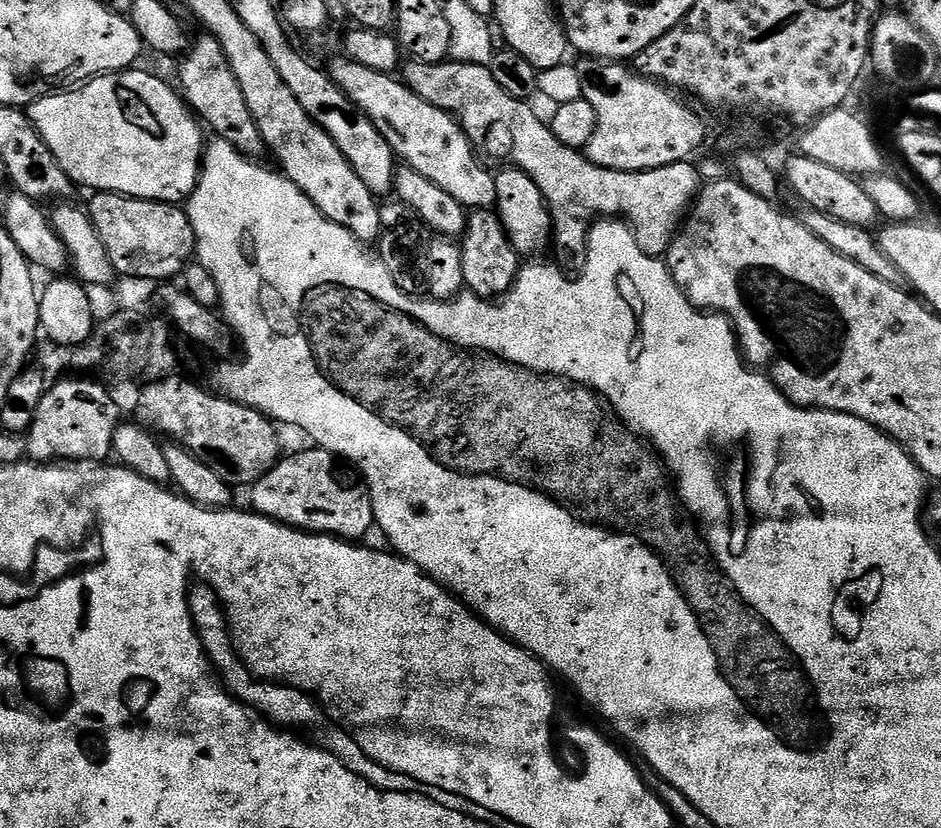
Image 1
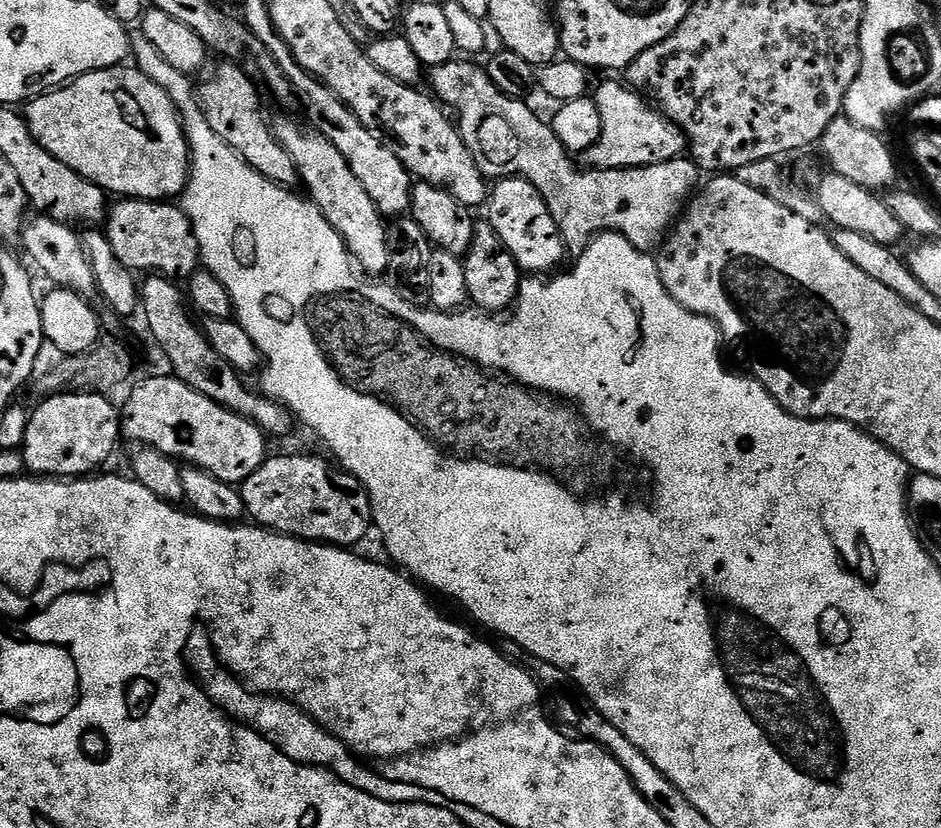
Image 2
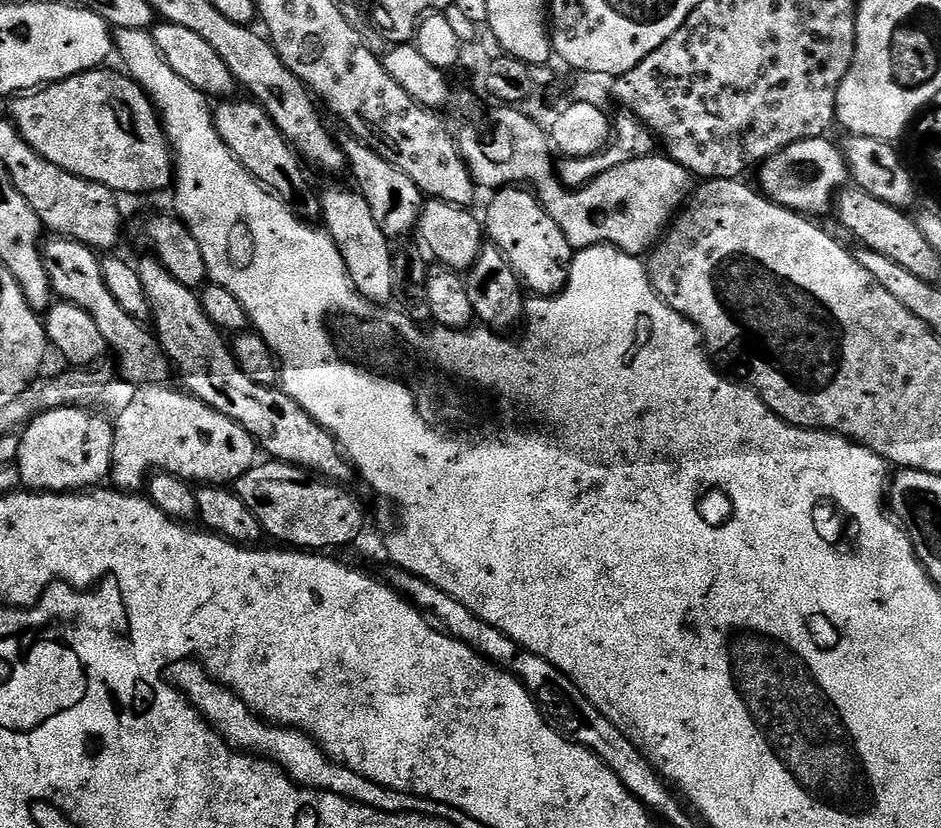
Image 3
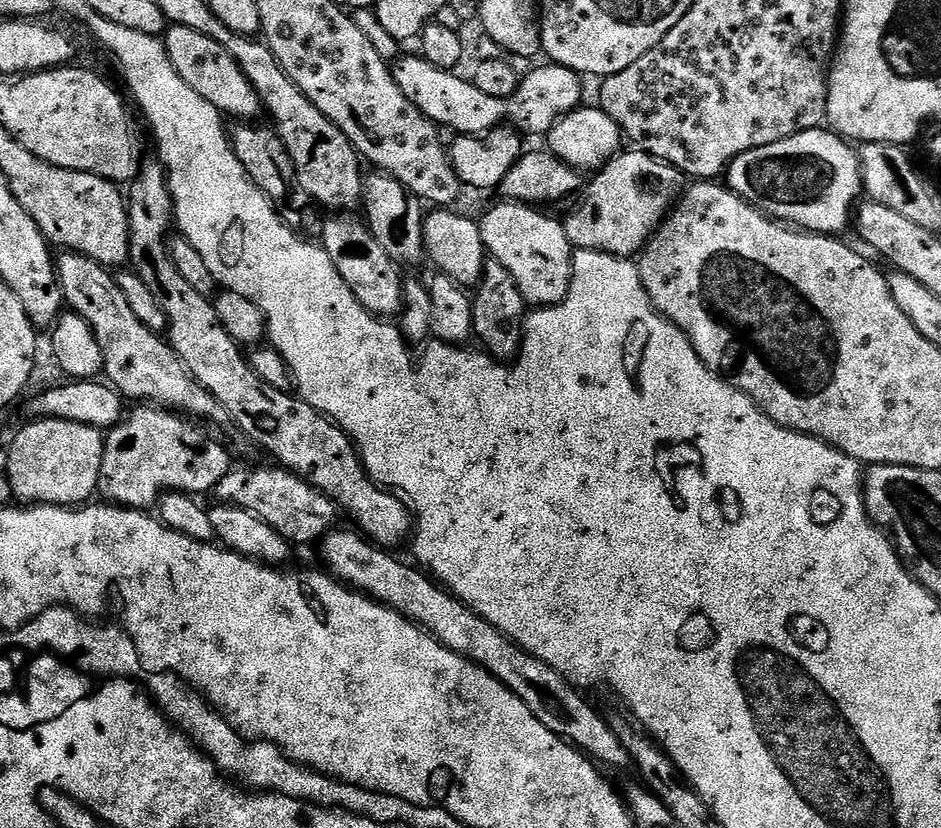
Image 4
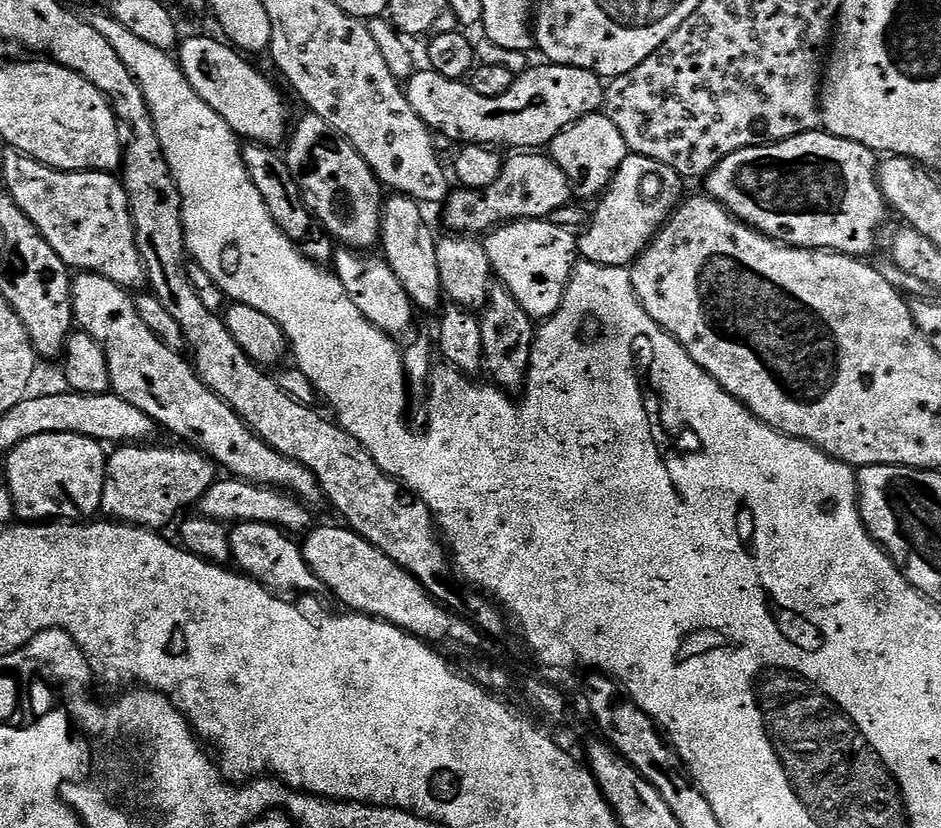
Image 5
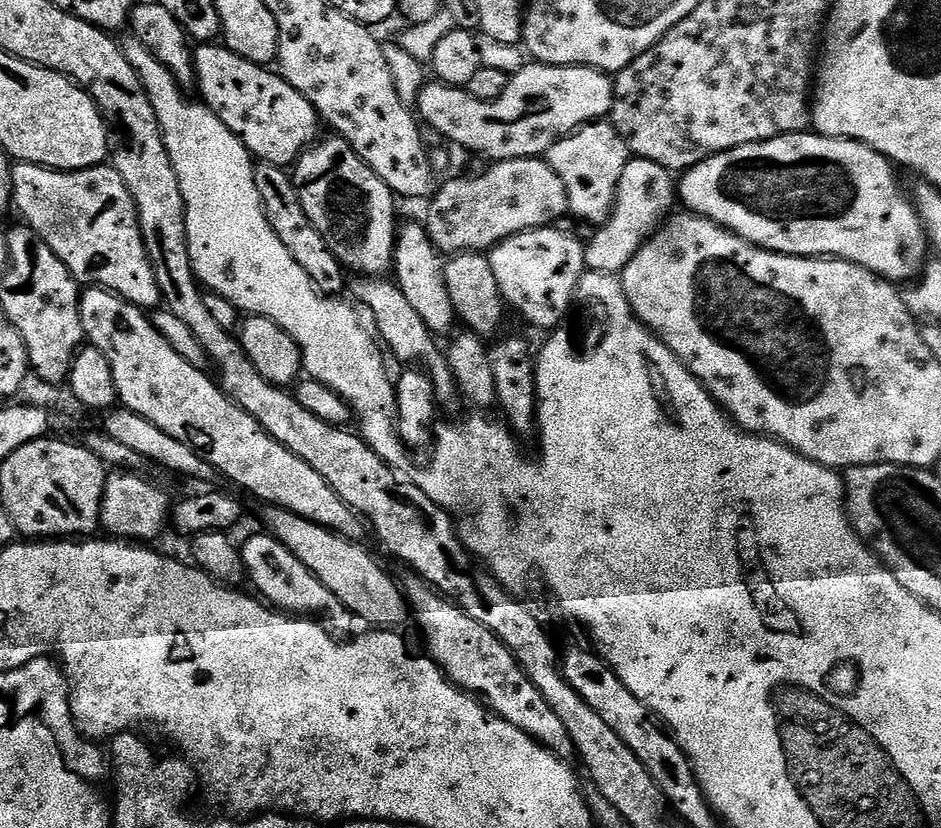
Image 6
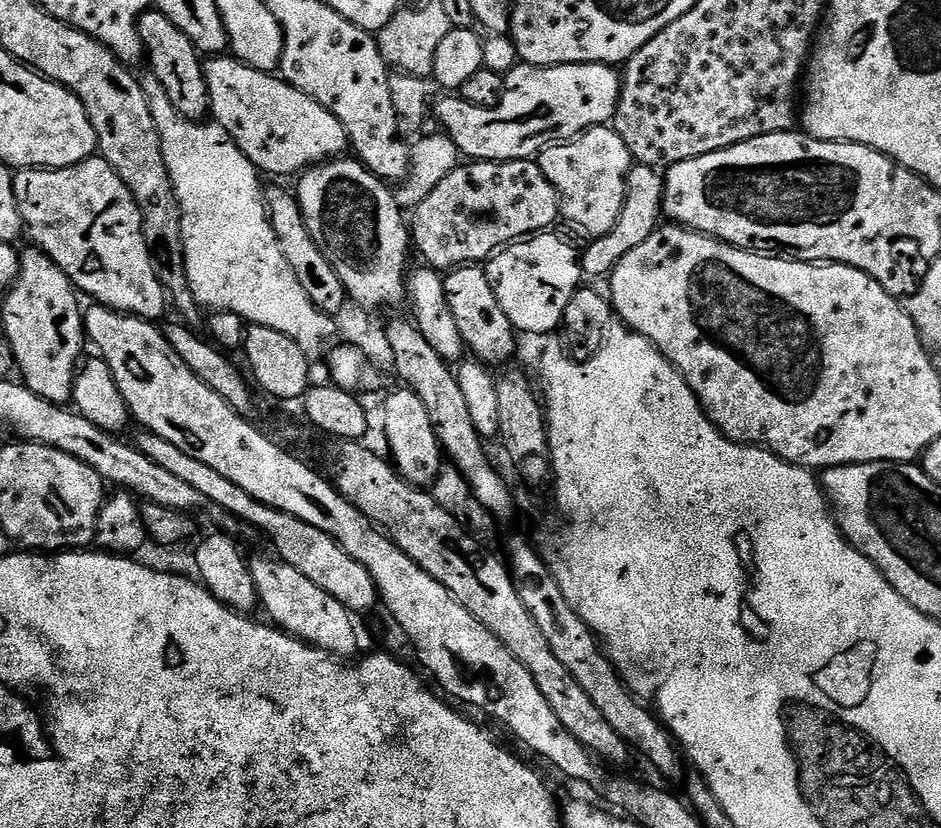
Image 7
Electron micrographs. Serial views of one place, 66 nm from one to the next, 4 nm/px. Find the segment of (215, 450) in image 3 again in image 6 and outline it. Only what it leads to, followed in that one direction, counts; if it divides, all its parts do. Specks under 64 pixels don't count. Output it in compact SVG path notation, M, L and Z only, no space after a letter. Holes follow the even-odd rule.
M112 470L104 483L102 506L100 507L100 528L109 537L125 542L156 542L164 524L170 520L168 492L159 488L152 480L140 476L136 470Z

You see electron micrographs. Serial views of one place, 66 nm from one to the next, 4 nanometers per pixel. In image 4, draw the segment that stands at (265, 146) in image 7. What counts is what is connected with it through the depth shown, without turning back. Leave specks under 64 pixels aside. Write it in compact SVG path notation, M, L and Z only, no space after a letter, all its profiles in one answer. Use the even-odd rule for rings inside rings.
M172 26L165 31L162 39L170 62L174 62L174 70L178 70L183 80L189 86L194 86L194 90L198 90L198 94L202 94L202 98L206 98L206 102L213 104L225 117L237 116L237 121L252 122L257 119L256 115L261 115L262 105L256 88L246 78L246 74L242 74L238 62L234 62L234 58L230 58L230 54L218 42L214 42L214 38L206 38L198 34L198 30Z

